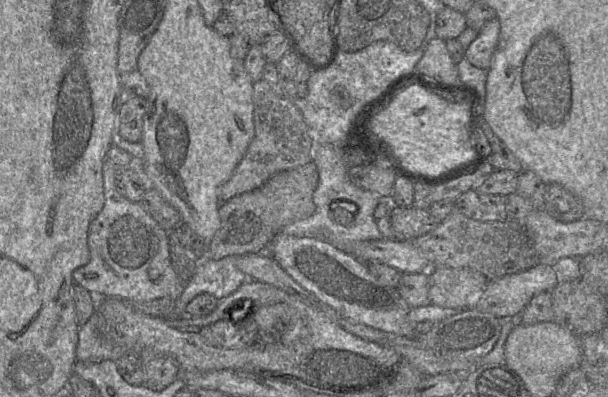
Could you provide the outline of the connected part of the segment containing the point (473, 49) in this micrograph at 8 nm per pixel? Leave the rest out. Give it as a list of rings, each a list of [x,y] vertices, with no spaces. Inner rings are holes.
[[[495,19],[485,24],[478,37],[465,52],[465,58],[473,66],[487,71],[491,66],[493,54],[500,36],[500,22]]]

